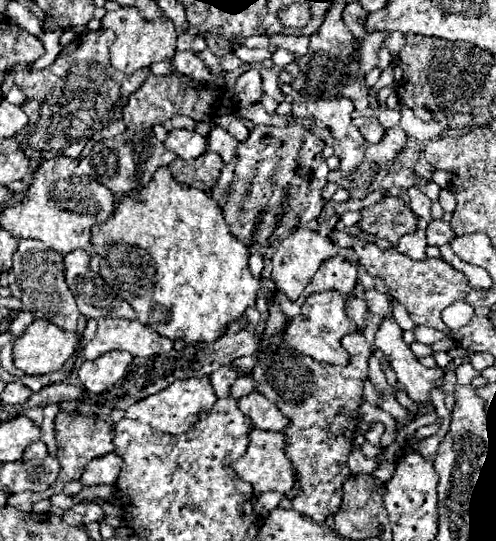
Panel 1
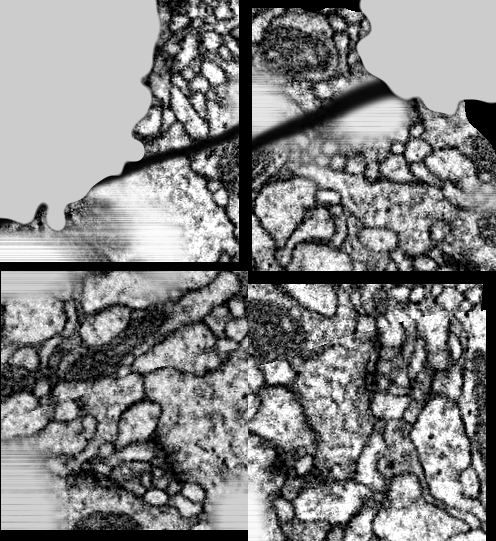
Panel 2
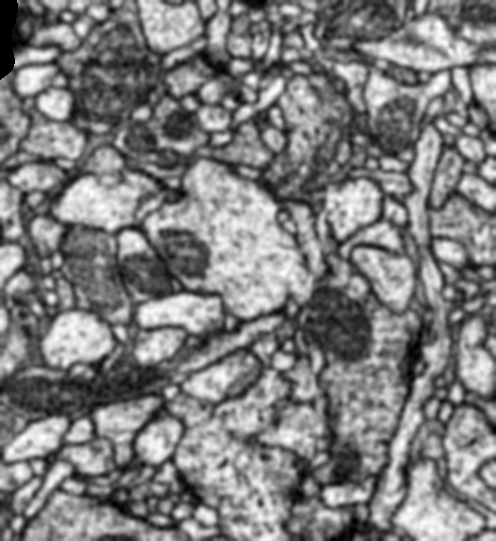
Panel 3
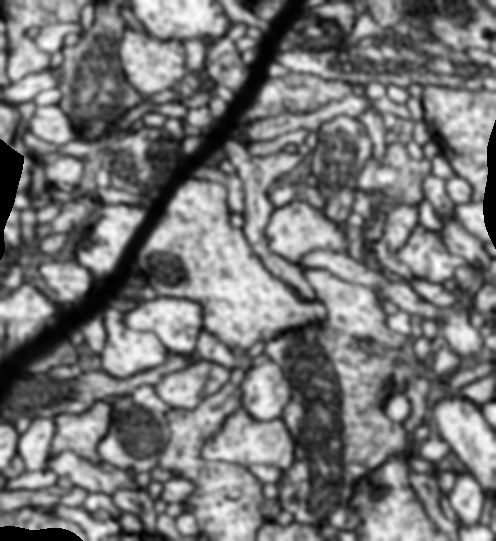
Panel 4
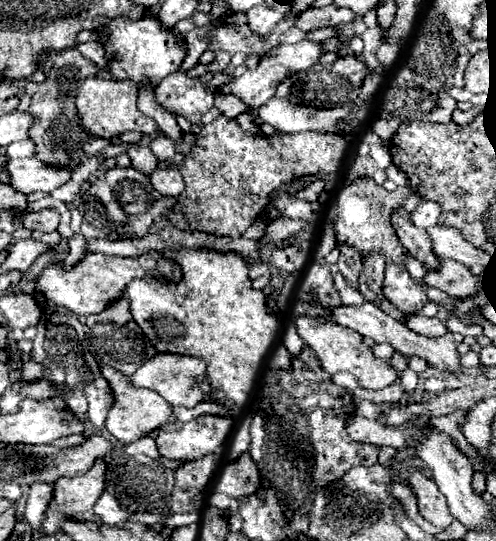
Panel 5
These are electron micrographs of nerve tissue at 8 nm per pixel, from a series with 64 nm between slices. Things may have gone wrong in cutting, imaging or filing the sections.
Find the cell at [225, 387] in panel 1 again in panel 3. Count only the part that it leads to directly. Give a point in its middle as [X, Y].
[267, 345]

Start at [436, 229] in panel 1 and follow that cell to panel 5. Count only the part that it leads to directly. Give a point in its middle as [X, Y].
[426, 215]

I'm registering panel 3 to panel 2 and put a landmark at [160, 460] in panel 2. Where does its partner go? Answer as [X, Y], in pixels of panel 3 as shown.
[174, 484]

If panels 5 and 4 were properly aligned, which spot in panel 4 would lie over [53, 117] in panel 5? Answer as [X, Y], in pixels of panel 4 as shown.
[89, 71]

